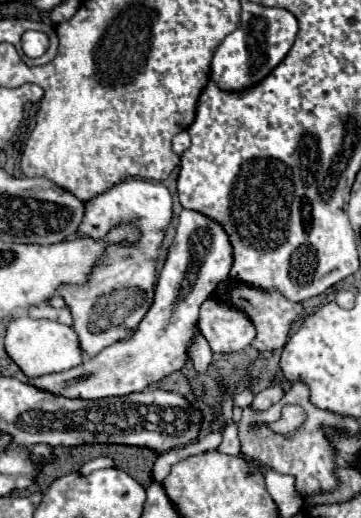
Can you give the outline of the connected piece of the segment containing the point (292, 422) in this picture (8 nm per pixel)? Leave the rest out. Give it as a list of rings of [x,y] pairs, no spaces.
[[[285,406],[279,421],[269,425],[275,432],[293,434],[295,428],[300,428],[305,420],[305,412],[300,406]]]

